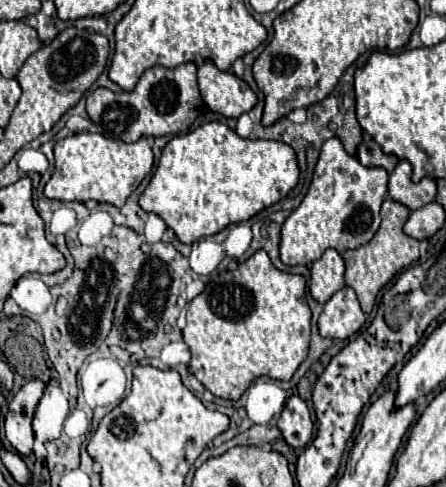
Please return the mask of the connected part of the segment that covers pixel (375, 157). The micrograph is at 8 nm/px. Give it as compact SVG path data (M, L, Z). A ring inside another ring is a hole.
M364 139L356 151L356 157L358 161L364 165L364 167L384 167L388 173L396 167L398 163L398 157L394 155L386 155L382 153L382 149L378 147L378 143L374 143L372 139Z

